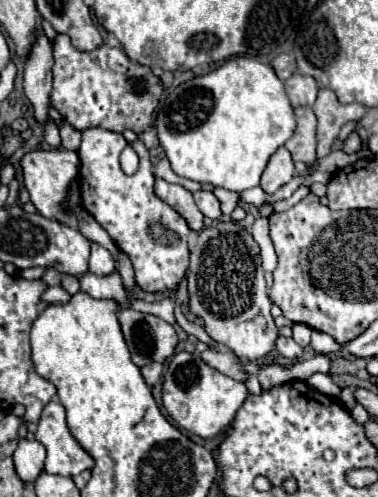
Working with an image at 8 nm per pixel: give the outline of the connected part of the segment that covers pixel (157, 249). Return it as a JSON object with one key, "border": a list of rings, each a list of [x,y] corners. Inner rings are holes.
{"border":[[[89,128],[81,132],[79,154],[79,196],[81,206],[107,230],[117,248],[125,252],[135,268],[135,282],[145,292],[173,292],[189,266],[187,250],[187,222],[155,194],[153,164],[149,150],[143,142],[133,142],[133,150],[139,156],[139,168],[133,176],[127,176],[119,166],[119,154],[127,146],[123,134]]]}

